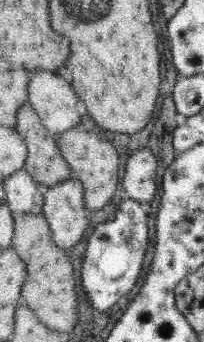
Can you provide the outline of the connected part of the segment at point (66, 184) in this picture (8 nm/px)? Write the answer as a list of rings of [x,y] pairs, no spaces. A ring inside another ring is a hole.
[[[60,180],[43,188],[41,208],[48,220],[52,239],[65,251],[72,251],[90,227],[89,212],[84,205],[84,188],[80,180]]]

